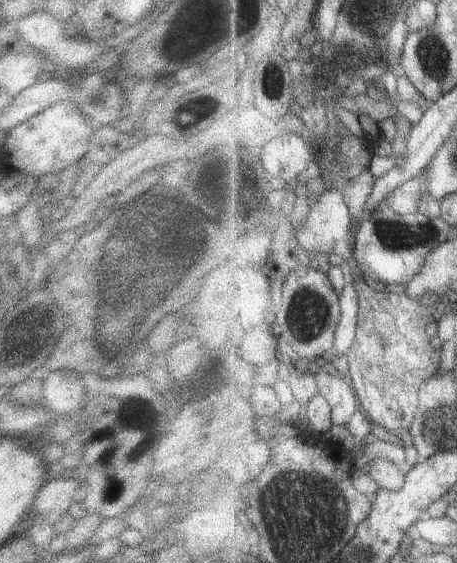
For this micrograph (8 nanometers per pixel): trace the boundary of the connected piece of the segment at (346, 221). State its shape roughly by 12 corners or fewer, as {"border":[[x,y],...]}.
{"border":[[326,189],[300,225],[300,245],[352,259],[352,216],[341,189]]}

